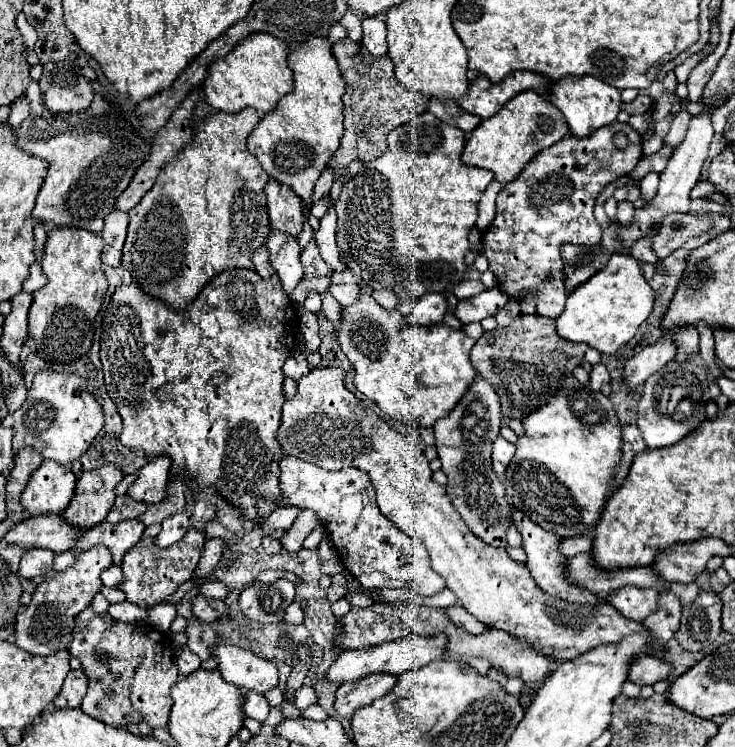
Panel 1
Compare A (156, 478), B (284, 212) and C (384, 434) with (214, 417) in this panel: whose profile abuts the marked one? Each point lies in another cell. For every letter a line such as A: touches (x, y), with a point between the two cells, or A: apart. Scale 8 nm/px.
A: touches (169, 458)
B: apart
C: touches (278, 428)

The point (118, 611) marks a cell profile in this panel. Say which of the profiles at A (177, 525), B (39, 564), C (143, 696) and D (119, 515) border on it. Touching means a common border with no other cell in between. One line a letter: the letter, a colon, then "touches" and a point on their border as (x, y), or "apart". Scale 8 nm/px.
A: apart
B: apart
C: touches (125, 621)
D: apart

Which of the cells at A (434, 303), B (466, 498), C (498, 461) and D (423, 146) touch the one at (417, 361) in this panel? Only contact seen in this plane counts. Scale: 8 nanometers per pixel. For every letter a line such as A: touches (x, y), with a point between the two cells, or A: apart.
A: touches (421, 325)
B: touches (457, 401)
C: apart
D: touches (367, 284)

